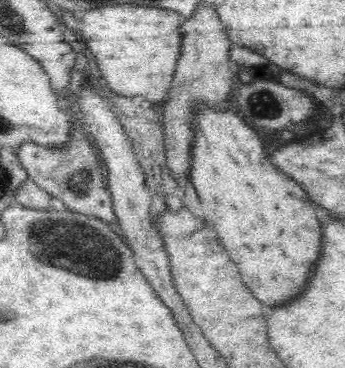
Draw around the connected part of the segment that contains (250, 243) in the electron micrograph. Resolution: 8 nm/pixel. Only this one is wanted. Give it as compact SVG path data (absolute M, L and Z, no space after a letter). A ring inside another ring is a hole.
M200 104L195 109L195 114L196 119L191 121L194 135L189 163L189 181L197 191L205 219L216 229L222 245L240 267L244 285L254 291L256 299L260 299L264 305L282 305L304 289L310 269L314 267L314 261L320 255L322 225L318 221L318 215L306 191L270 162L269 156L262 148L262 140L258 133L252 126L246 124L242 117L220 106L204 104ZM242 179L248 179L248 185L244 185Z

